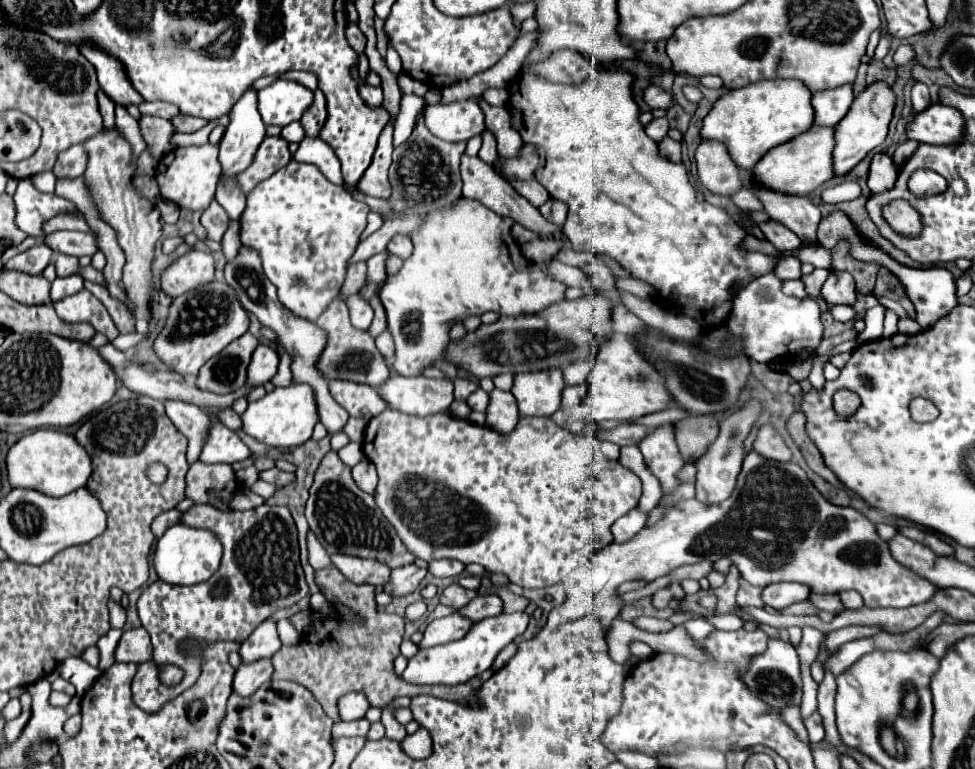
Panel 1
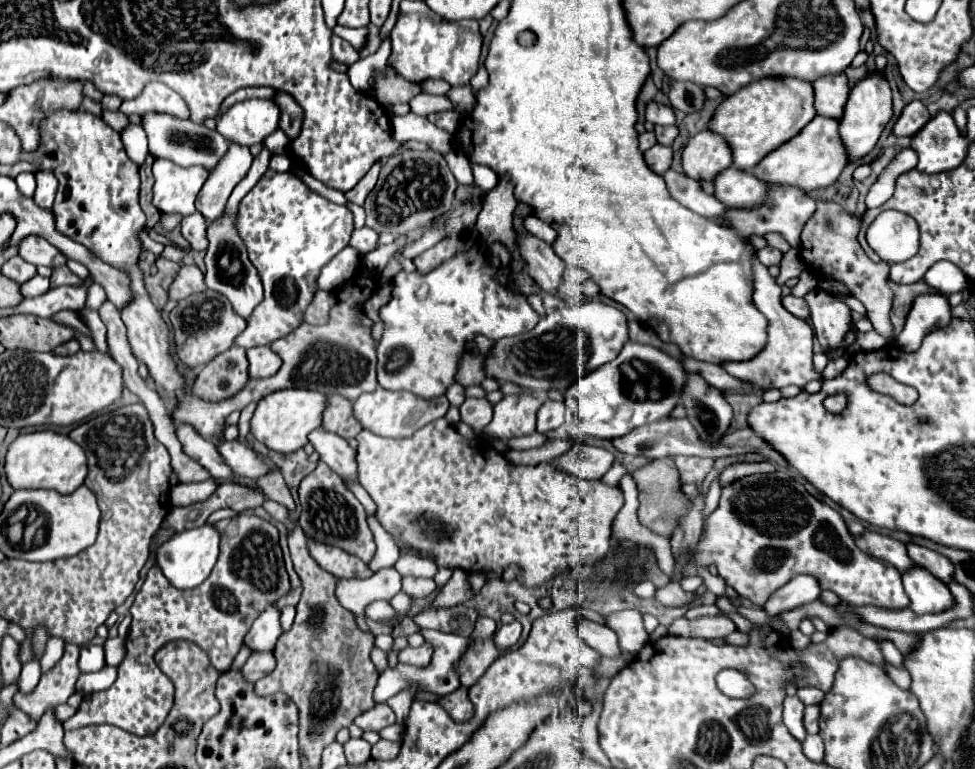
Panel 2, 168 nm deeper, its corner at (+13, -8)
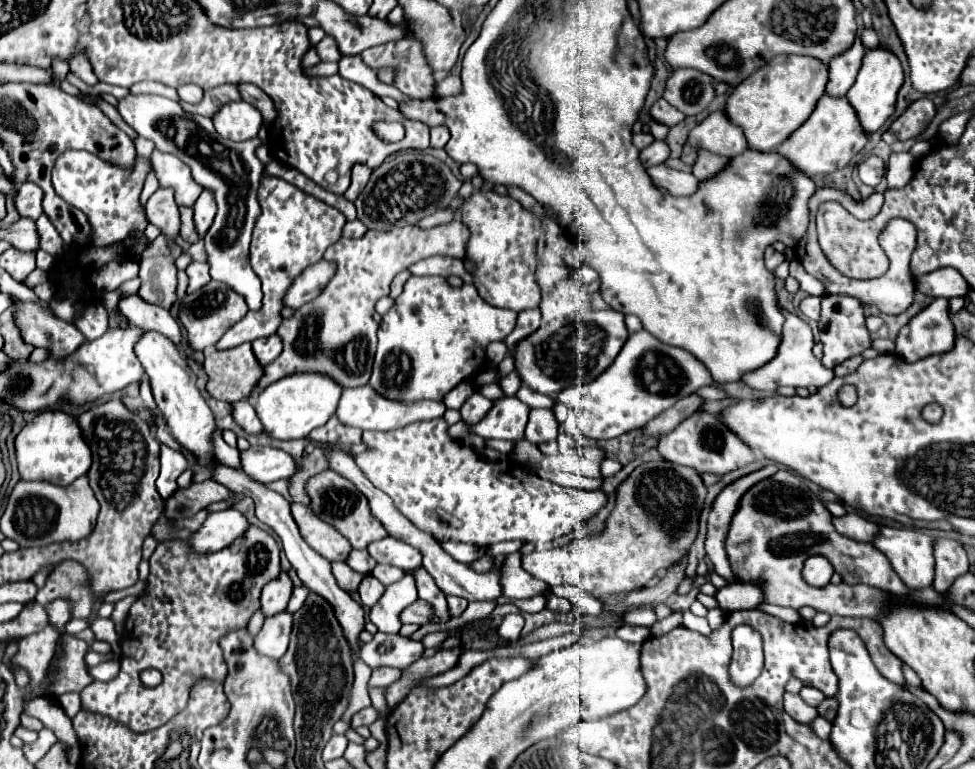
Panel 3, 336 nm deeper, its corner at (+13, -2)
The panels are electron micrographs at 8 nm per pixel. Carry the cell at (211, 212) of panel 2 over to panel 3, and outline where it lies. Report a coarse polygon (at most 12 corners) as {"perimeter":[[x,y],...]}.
{"perimeter":[[206,190],[194,204],[194,222],[200,238],[216,216],[214,196]]}

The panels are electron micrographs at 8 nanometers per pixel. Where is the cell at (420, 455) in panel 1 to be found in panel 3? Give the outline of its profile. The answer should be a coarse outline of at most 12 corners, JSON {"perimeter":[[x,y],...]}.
{"perimeter":[[444,418],[364,432],[356,466],[440,542],[568,534],[604,504],[486,462]]}

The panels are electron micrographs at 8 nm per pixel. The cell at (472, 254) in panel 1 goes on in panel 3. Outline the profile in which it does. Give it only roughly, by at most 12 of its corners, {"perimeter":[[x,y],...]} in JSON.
{"perimeter":[[412,276],[382,316],[368,386],[442,400],[486,368],[512,310]]}

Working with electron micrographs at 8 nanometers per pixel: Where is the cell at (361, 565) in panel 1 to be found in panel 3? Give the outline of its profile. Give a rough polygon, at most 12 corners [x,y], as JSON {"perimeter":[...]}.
{"perimeter":[[292,504],[302,538],[320,556],[344,562],[350,542],[308,504]]}

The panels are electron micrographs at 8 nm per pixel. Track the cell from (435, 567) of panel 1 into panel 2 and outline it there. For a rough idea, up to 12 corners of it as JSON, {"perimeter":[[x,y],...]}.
{"perimeter":[[400,556],[396,570],[402,576],[434,578],[438,566],[418,556]]}

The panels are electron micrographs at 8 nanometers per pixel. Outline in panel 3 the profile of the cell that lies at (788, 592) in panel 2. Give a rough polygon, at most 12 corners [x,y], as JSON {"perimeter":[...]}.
{"perimeter":[[826,556],[806,560],[804,580],[810,586],[826,586],[834,568]]}

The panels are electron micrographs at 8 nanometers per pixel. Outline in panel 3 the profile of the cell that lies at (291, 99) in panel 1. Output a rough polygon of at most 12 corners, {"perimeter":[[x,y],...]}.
{"perimeter":[[230,102],[212,116],[222,138],[248,140],[262,126],[248,102]]}

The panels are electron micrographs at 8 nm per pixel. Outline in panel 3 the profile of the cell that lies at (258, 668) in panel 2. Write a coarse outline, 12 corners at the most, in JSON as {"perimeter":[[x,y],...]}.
{"perimeter":[[290,612],[264,620],[254,638],[260,654],[274,660],[288,648]]}

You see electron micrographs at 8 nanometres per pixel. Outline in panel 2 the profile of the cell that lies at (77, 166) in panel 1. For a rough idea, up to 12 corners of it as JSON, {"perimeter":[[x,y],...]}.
{"perimeter":[[52,170],[36,172],[34,202],[52,208],[58,178]]}

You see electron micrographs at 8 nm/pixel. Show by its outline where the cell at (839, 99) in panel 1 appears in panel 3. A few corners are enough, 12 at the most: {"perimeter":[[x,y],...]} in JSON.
{"perimeter":[[860,38],[828,64],[828,94],[844,96],[860,70]]}

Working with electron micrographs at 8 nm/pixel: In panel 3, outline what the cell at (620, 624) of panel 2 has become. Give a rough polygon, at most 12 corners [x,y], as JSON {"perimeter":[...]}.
{"perimeter":[[574,586],[552,588],[556,596],[570,600],[576,612],[598,616],[602,602]]}

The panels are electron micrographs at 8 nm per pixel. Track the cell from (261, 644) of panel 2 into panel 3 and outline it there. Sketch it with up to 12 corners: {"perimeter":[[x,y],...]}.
{"perimeter":[[288,572],[262,588],[262,614],[286,610],[292,594]]}

